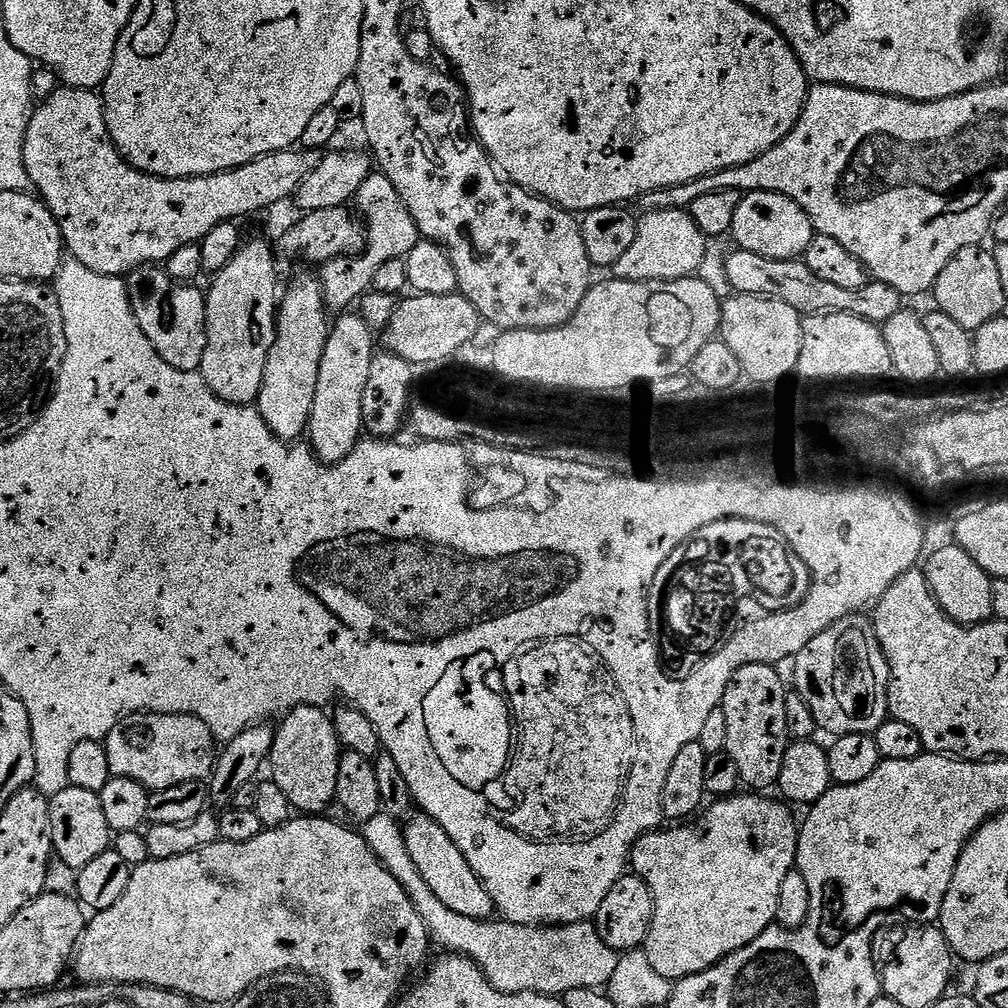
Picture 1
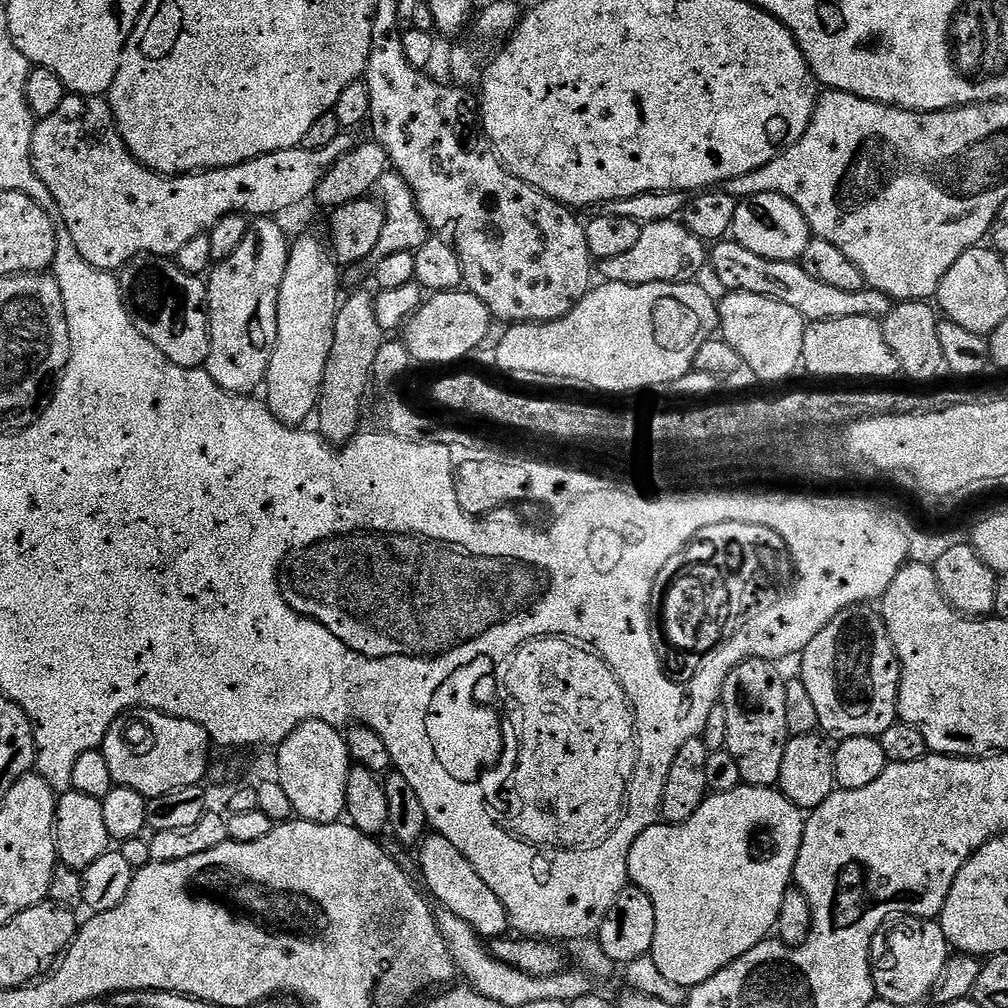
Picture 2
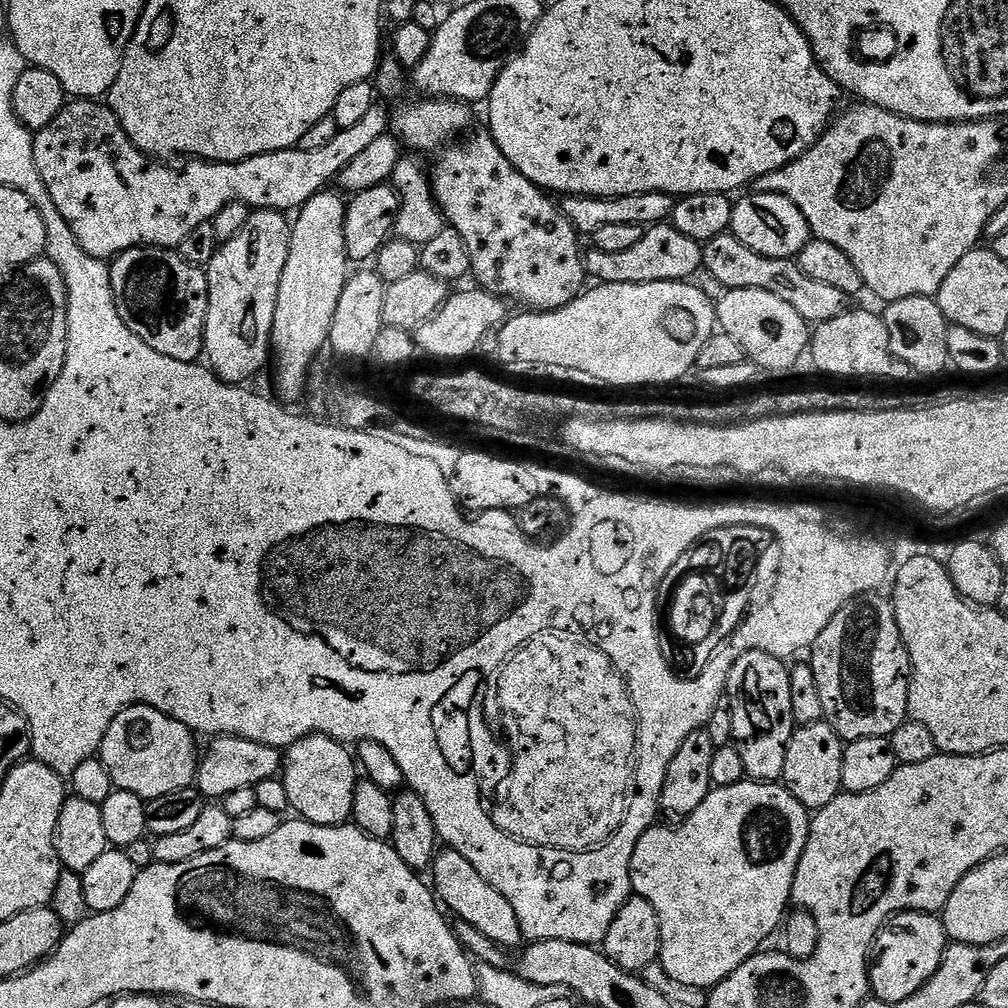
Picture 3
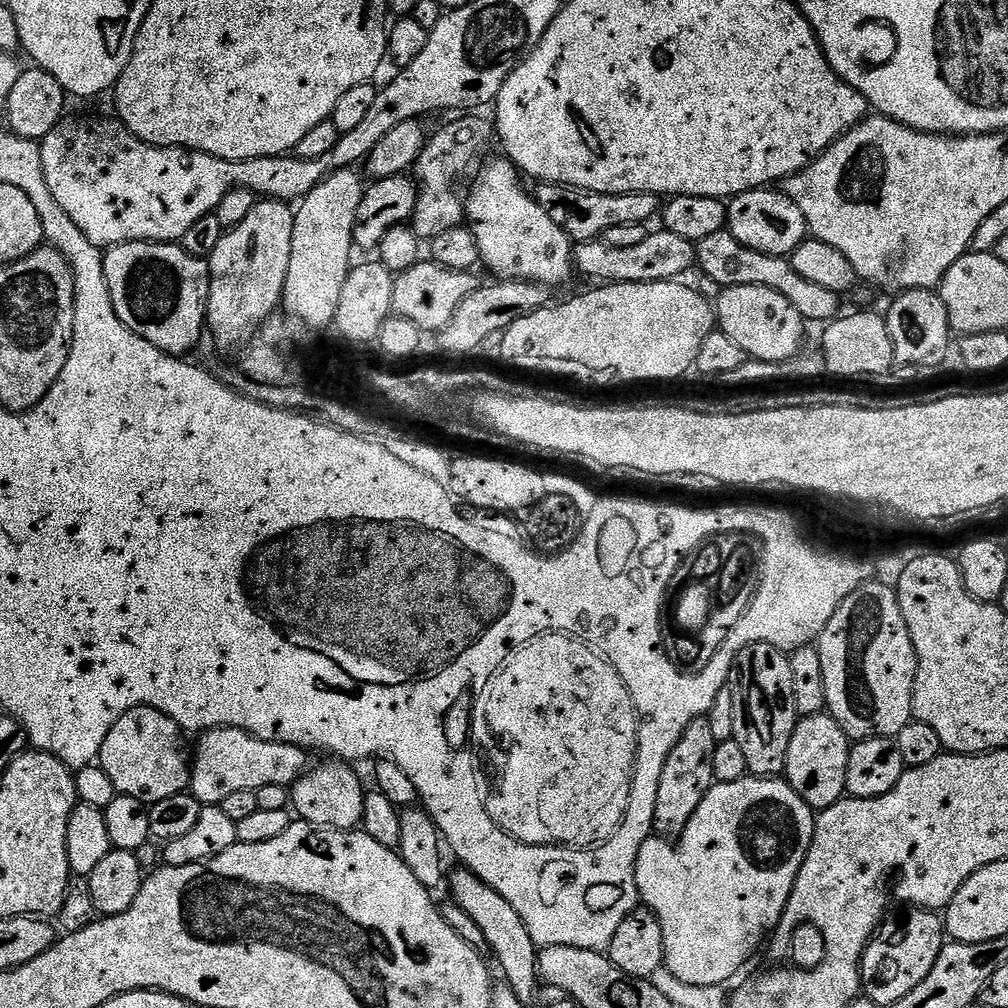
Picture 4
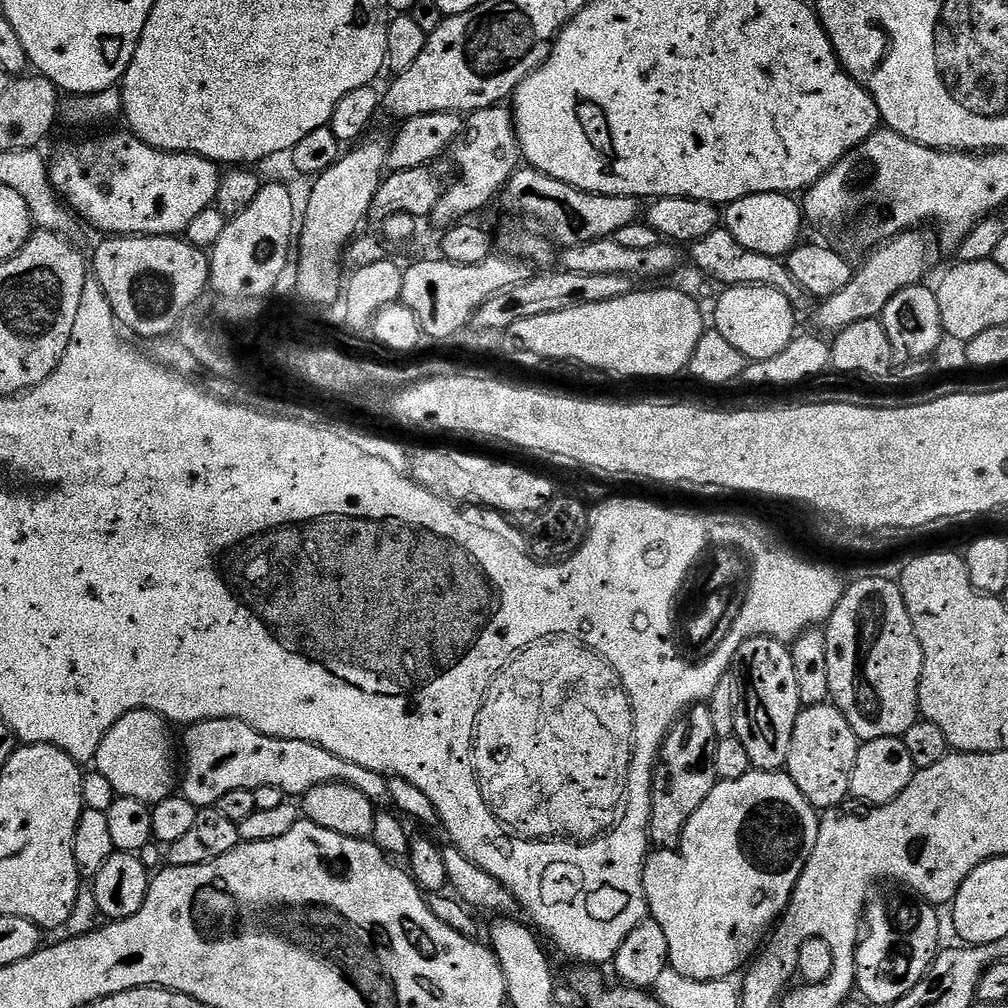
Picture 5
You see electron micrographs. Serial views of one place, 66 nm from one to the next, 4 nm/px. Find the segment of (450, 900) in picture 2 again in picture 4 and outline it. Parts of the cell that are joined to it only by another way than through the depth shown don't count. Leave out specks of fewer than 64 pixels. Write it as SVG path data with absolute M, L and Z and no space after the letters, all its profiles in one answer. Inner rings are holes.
M460 866L457 869L457 872L453 876L451 873L446 880L447 887L452 887L451 903L462 906L462 910L466 910L470 918L474 918L474 923L482 929L482 934L486 934L488 952L496 955L496 960L504 971L503 979L516 991L522 1003L531 1005L532 995L536 992L536 984L538 985L538 949L530 938L530 930L526 930L522 918L518 918L518 910L514 910L514 906L510 906L510 902L502 898L502 894L490 890L486 882L479 880L467 868Z

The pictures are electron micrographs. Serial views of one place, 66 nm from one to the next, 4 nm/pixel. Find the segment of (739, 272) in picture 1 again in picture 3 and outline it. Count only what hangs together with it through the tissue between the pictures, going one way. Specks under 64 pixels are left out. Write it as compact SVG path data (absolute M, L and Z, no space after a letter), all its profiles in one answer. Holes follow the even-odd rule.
M731 234L708 241L703 245L703 250L703 271L708 271L721 284L721 289L767 290L769 294L778 294L782 302L790 302L790 306L794 306L794 310L798 310L798 314L802 314L802 318L812 326L830 322L849 311L850 298L842 294L842 290L802 274L795 259L766 258L750 250L750 246L746 246L737 236Z

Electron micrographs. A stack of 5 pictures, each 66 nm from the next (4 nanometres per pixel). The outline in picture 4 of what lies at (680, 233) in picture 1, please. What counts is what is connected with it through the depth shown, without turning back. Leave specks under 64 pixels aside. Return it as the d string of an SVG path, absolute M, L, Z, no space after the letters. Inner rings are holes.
M663 230L649 231L648 236L638 246L622 246L621 248L610 248L603 242L589 242L576 244L574 248L574 268L590 279L596 280L601 285L609 284L653 284L663 280L679 281L683 272L688 272L696 264L696 244L686 238L678 238L678 234L670 234Z

